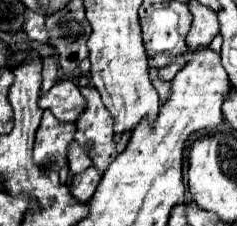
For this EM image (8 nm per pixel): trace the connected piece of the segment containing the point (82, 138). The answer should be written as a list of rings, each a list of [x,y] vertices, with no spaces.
[[[93,87],[81,89],[83,97],[87,99],[87,109],[79,117],[75,141],[85,149],[85,153],[91,157],[93,165],[99,171],[105,171],[109,163],[127,147],[131,133],[123,133],[119,141],[115,141],[113,121],[99,97],[99,93]]]

